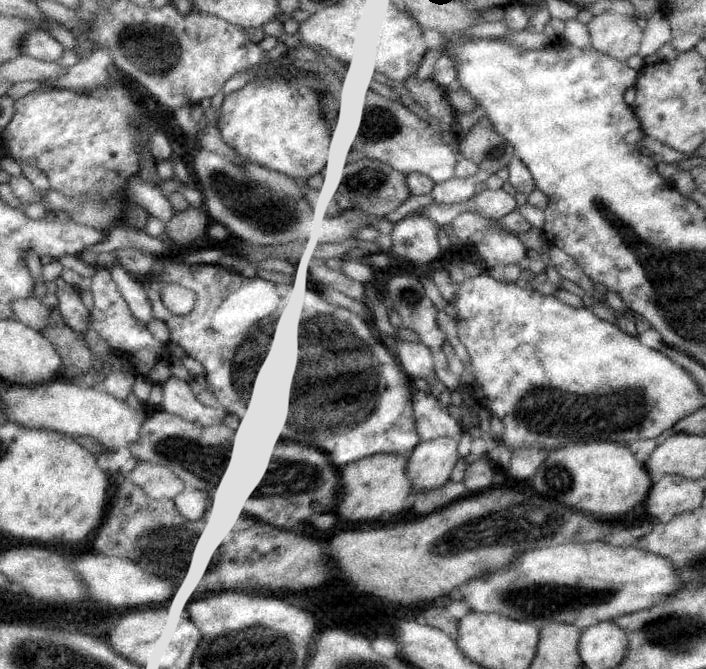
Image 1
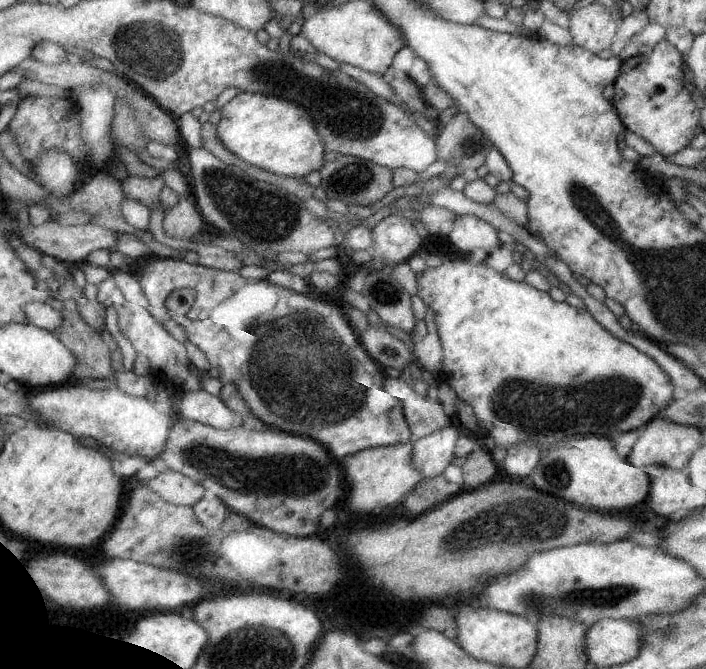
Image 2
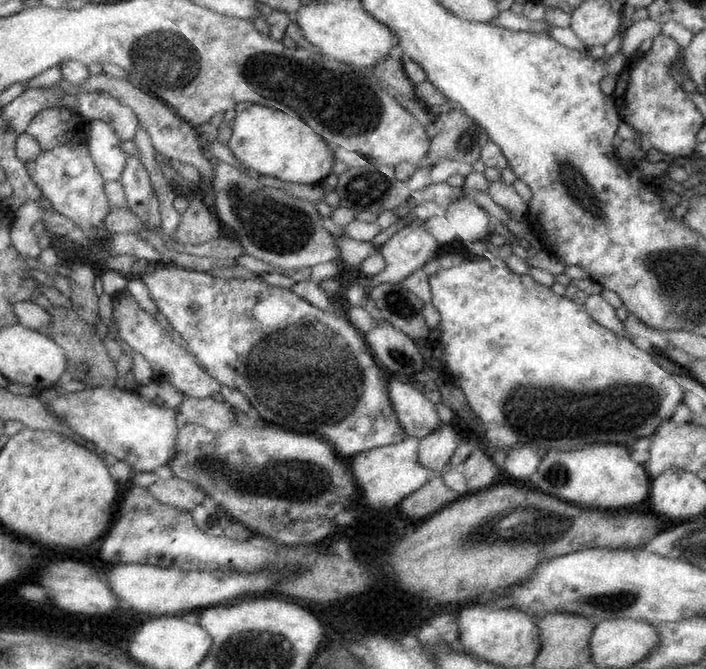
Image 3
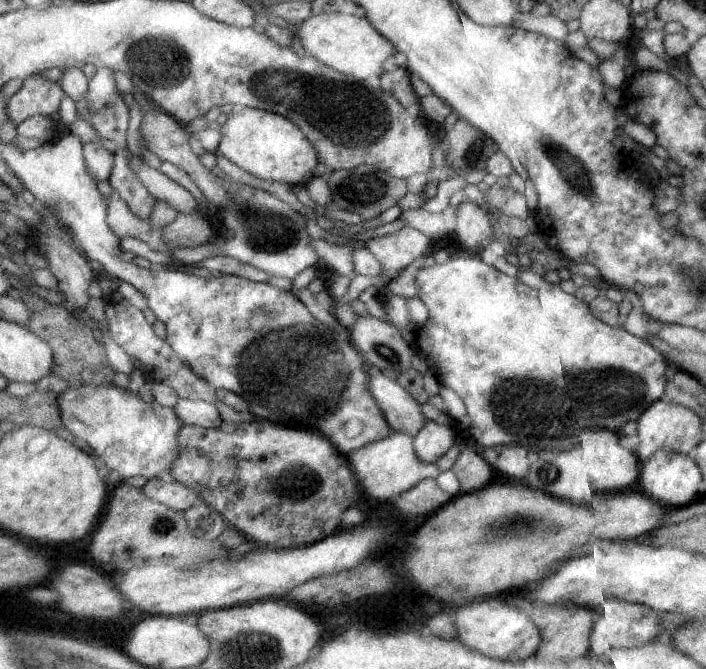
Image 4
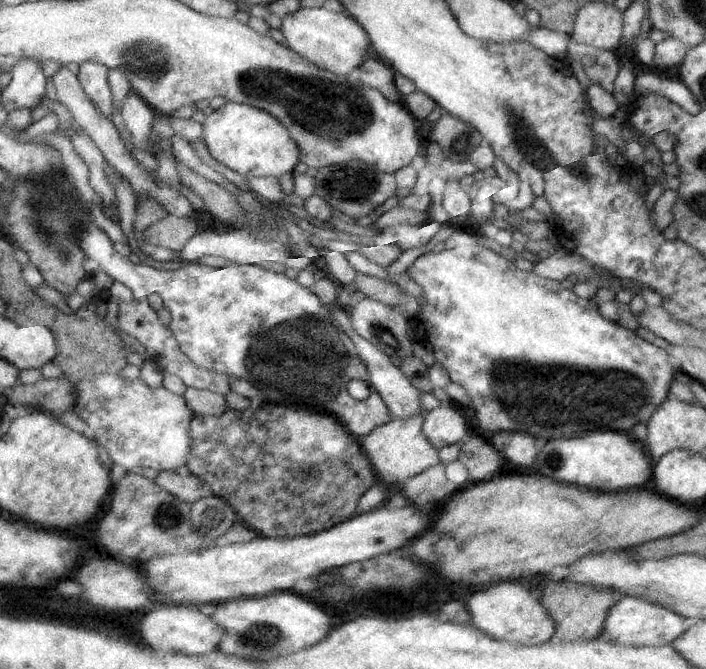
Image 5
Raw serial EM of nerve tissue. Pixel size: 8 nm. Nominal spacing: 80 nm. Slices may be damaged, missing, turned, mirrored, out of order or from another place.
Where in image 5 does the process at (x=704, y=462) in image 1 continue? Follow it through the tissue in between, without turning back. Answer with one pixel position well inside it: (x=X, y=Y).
(x=674, y=426)

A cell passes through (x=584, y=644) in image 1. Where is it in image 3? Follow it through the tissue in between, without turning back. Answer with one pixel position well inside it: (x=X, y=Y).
(x=615, y=644)

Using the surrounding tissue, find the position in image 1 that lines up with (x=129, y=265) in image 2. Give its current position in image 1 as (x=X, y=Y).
(x=126, y=263)

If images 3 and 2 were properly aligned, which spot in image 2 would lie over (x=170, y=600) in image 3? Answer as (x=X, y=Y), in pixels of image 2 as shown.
(x=169, y=596)

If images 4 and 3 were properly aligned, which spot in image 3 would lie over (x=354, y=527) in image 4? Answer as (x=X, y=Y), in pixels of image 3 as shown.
(x=361, y=526)

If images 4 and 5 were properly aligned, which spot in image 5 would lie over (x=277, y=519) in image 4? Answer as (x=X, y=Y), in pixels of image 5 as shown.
(x=285, y=509)

